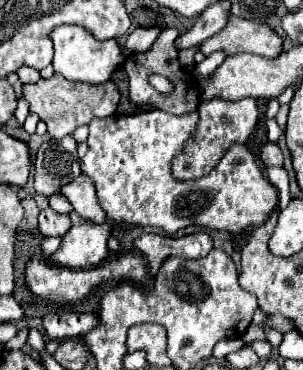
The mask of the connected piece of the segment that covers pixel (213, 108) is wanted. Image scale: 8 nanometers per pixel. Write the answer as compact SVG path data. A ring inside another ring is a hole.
M243 99L243 101L203 101L197 109L199 121L197 129L193 133L193 139L183 145L183 151L177 153L171 161L171 175L177 181L189 181L199 179L207 175L219 159L227 153L227 149L235 143L247 143L251 137L255 125L257 125L257 105L255 99Z

